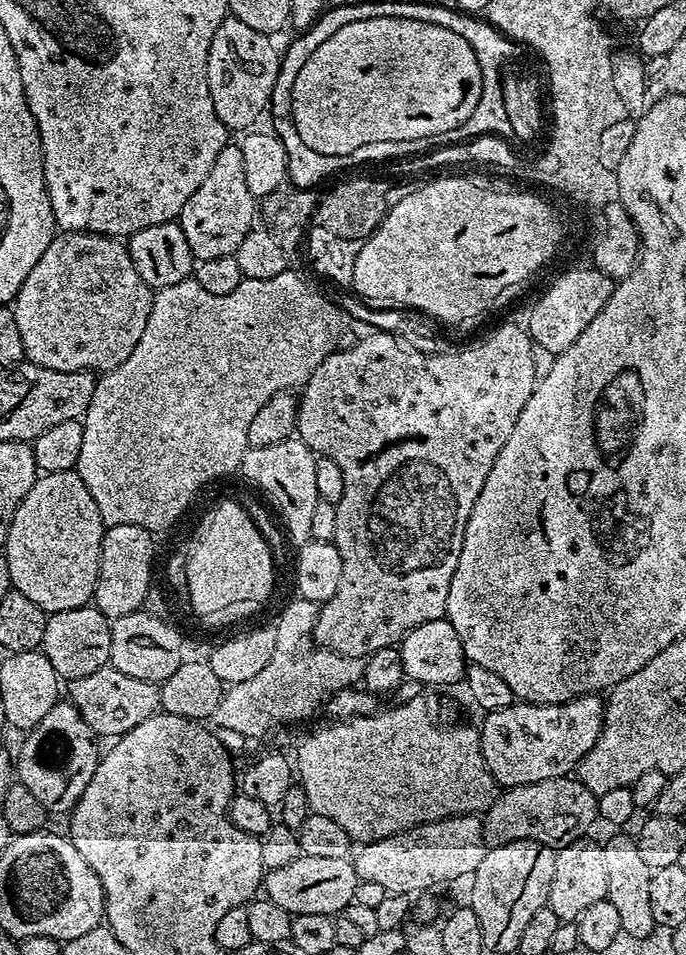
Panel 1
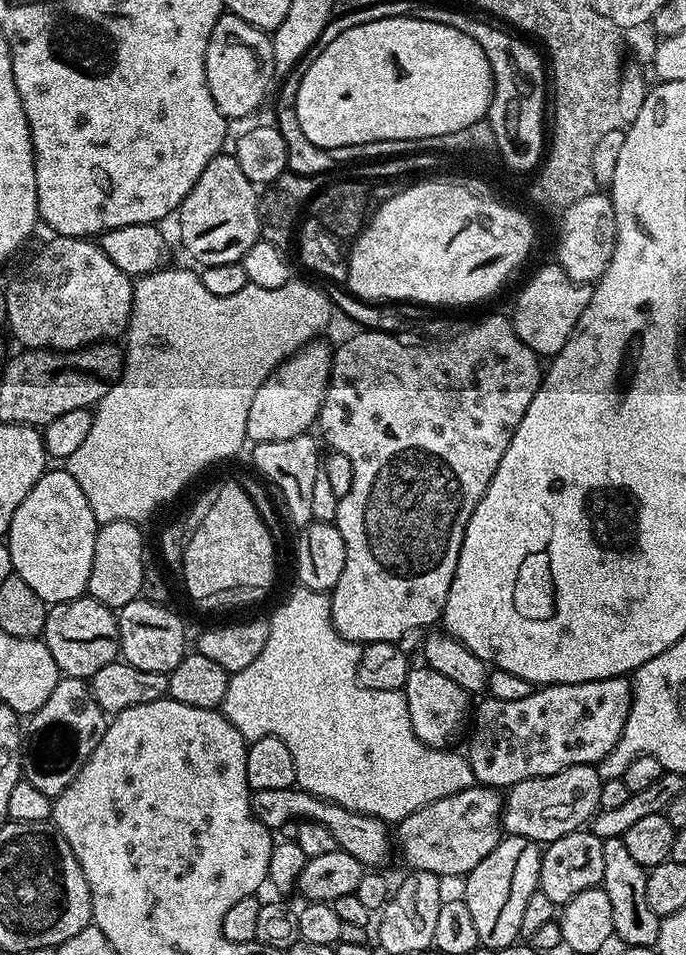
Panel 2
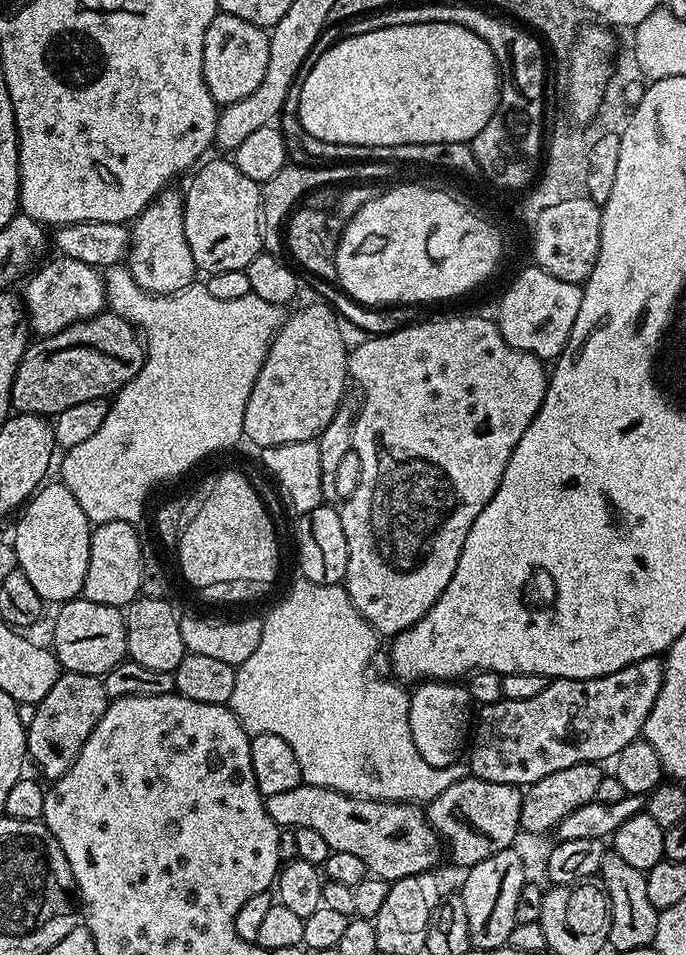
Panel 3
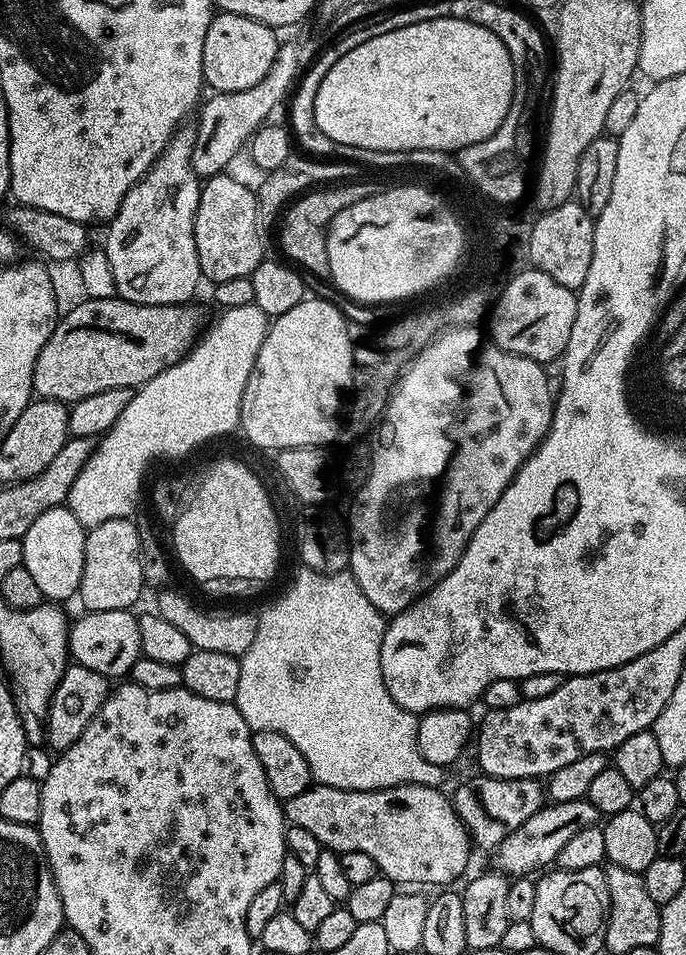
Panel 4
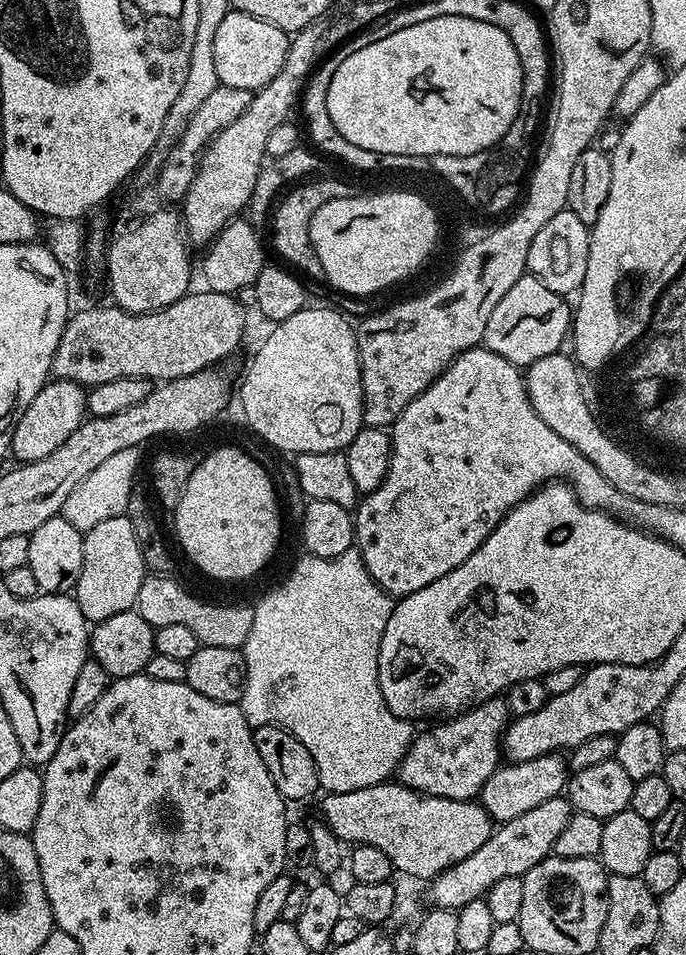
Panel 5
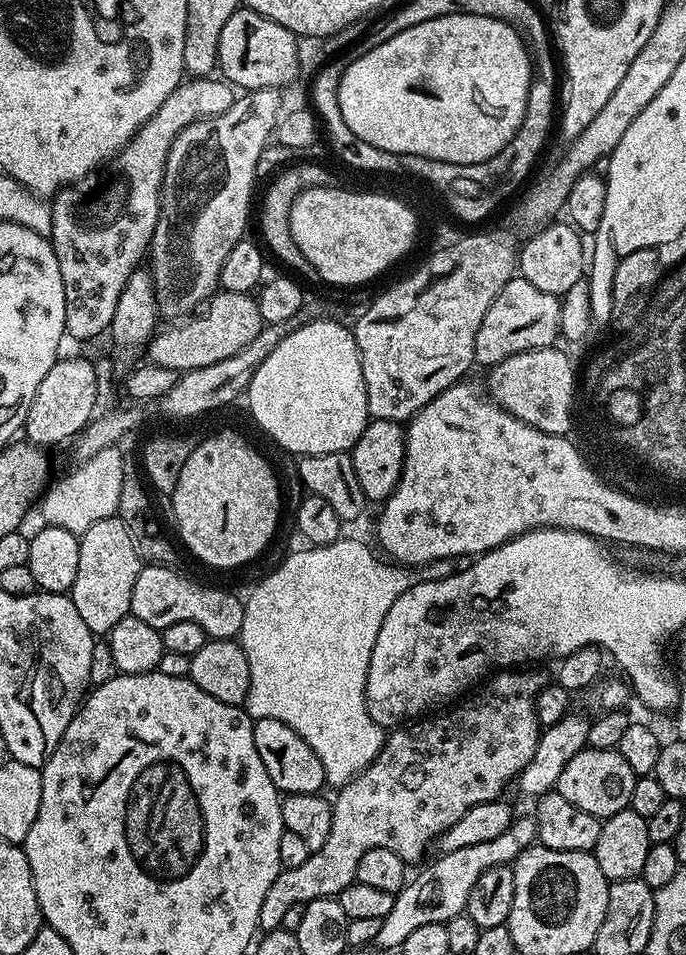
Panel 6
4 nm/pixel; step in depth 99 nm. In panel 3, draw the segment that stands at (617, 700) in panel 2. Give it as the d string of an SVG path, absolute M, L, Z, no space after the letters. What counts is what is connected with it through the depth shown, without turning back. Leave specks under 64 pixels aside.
M651 656L642 658L630 666L622 666L622 670L614 670L614 674L606 674L602 678L590 678L589 680L557 680L553 679L542 690L542 694L534 698L526 698L522 702L505 700L501 698L493 704L483 705L479 709L478 715L474 720L474 731L470 736L470 754L472 750L472 768L470 764L471 775L478 777L486 782L502 782L503 784L515 784L517 786L527 786L538 782L538 778L546 778L546 774L554 774L554 770L566 770L566 766L575 764L591 764L593 762L611 761L622 750L622 746L630 746L630 742L641 739L644 723L658 698L658 690L662 690L664 681L664 660L660 656Z

